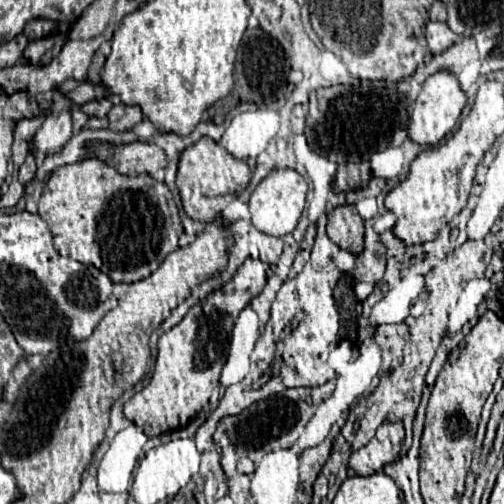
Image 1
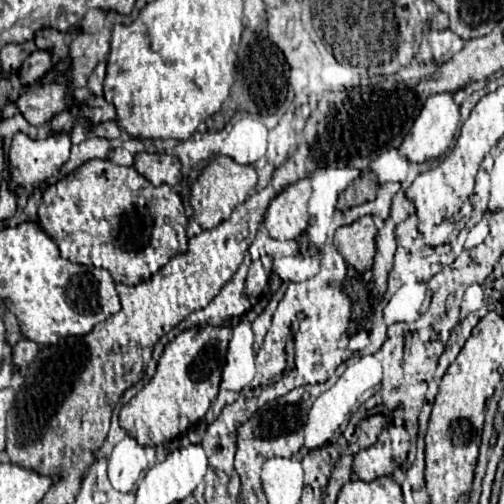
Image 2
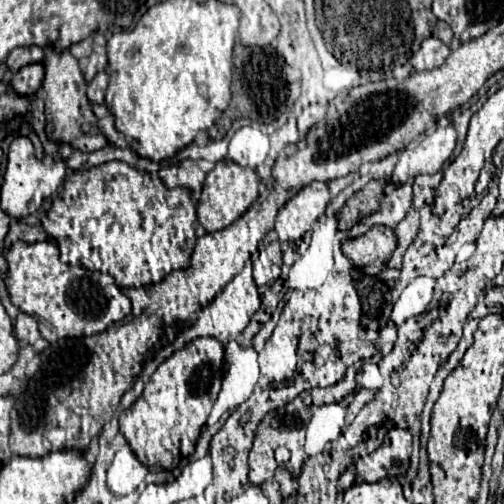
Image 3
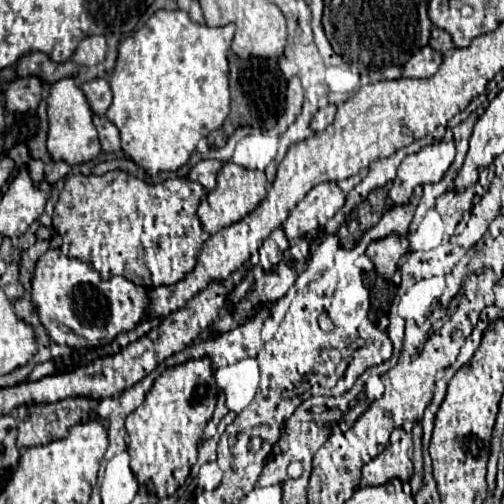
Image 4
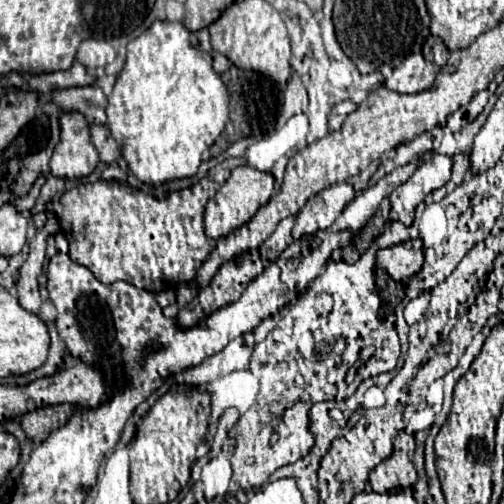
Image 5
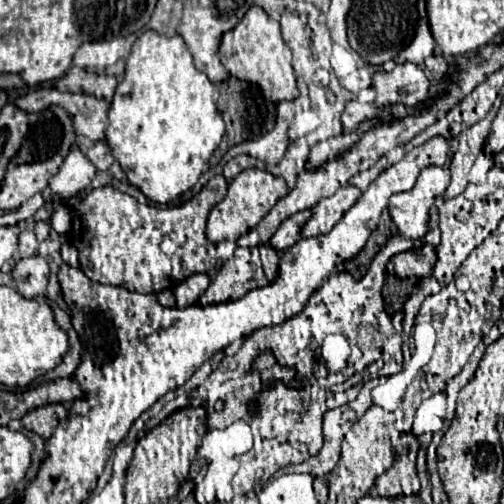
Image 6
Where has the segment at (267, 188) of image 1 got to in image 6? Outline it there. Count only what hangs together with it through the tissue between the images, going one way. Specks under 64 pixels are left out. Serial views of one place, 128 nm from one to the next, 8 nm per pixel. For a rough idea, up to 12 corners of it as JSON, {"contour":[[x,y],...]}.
{"contour":[[344,186],[314,206],[302,238],[320,236],[338,224],[362,196],[356,186]]}

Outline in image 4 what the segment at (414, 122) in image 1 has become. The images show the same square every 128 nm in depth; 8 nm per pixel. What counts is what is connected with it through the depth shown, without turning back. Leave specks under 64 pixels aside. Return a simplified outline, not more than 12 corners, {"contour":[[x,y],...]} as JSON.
{"contour":[[452,142],[406,156],[388,192],[408,204],[416,186],[440,182],[454,160]]}

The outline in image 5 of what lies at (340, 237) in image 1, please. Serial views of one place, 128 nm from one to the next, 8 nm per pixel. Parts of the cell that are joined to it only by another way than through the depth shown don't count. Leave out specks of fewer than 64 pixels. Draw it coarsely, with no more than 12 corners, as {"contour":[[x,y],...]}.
{"contour":[[420,238],[380,250],[376,260],[396,282],[424,266]]}

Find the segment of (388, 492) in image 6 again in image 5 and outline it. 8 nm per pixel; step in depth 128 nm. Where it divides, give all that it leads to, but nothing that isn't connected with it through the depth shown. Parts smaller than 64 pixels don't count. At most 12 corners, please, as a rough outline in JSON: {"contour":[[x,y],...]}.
{"contour":[[401,430],[392,456],[370,472],[374,492],[411,488],[414,436]]}

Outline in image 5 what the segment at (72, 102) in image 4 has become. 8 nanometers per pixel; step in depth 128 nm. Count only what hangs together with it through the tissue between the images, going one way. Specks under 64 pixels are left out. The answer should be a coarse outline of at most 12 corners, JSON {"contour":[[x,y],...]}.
{"contour":[[82,114],[60,116],[56,178],[86,178],[98,166]]}

